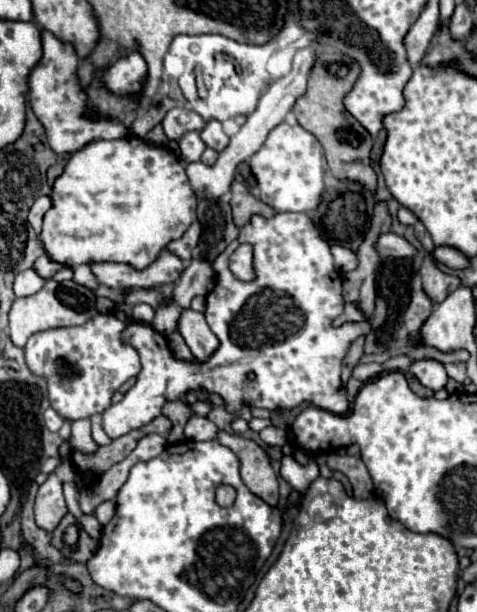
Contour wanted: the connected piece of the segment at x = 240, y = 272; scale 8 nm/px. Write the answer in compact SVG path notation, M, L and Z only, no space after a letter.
M239 245L233 255L229 257L229 269L239 281L255 281L255 267L253 267L253 247Z

